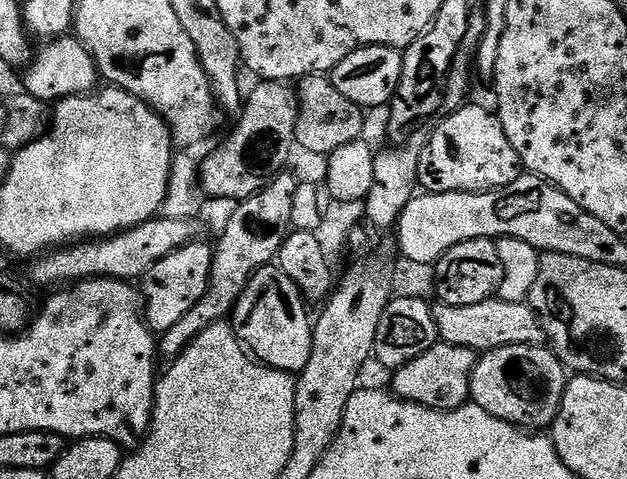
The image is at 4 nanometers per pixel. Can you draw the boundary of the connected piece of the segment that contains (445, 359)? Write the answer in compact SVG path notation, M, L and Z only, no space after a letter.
M439 342L434 348L427 350L427 354L419 354L415 362L407 362L407 366L392 373L391 391L400 400L422 404L440 412L462 408L470 399L469 376L473 373L478 359L478 353L469 348Z

